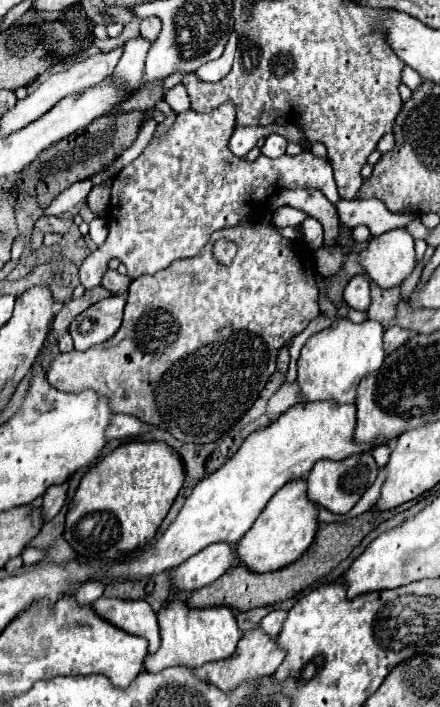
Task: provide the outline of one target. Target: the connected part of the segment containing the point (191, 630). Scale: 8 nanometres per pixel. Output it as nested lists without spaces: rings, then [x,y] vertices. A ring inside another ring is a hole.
[[[169,601],[157,613],[157,617],[161,629],[161,647],[157,653],[147,655],[145,659],[145,671],[149,673],[159,673],[167,667],[177,667],[177,665],[197,669],[211,661],[229,659],[235,653],[237,643],[243,635],[229,607],[211,607],[207,611],[199,611],[199,609],[189,609],[185,601]]]

